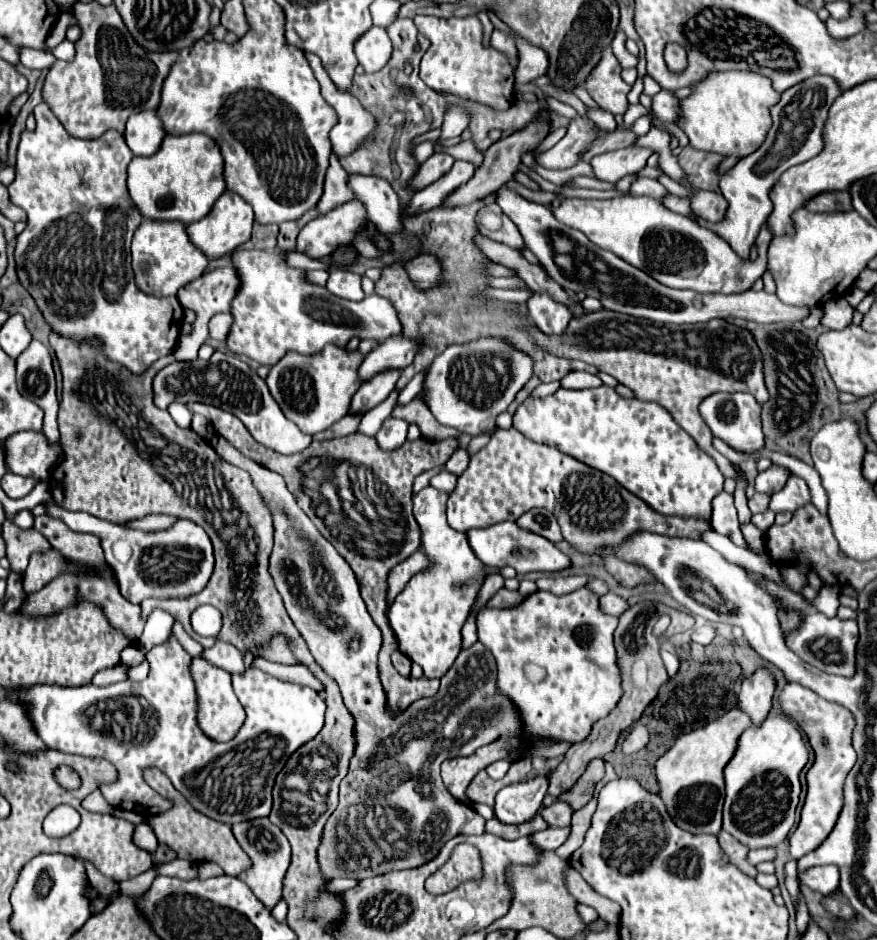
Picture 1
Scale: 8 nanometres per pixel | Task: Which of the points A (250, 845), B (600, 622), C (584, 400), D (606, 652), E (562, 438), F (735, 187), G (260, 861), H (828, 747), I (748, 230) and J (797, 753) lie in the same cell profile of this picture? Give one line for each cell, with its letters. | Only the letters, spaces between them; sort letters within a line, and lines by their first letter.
A G
B D
C E
F I
H
J

